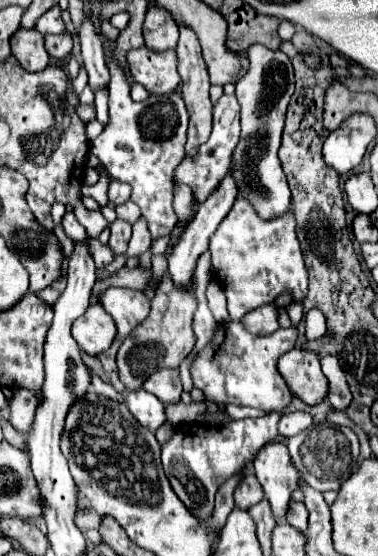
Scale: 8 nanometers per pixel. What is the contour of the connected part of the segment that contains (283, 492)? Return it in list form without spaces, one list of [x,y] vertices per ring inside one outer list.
[[[284,442],[266,444],[254,458],[254,474],[264,488],[266,500],[278,522],[284,520],[290,494],[298,488],[298,470],[290,462],[290,454]]]

